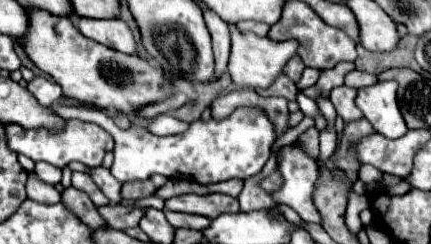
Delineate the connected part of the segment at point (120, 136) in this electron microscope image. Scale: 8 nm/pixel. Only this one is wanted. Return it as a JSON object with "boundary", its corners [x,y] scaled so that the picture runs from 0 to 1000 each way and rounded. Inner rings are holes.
{"boundary":[[[125,422],[118,447],[153,492],[186,488],[223,504],[262,557],[267,660],[258,709],[281,750],[341,742],[355,717],[383,717],[387,734],[429,734],[471,758],[545,725],[578,734],[606,709],[624,652],[624,611],[643,570],[633,504],[601,439],[550,439],[536,480],[513,496],[462,488],[443,504],[434,537],[392,561],[364,561],[323,512],[304,512],[295,533],[278,529],[237,451],[144,434],[137,422]]]}

